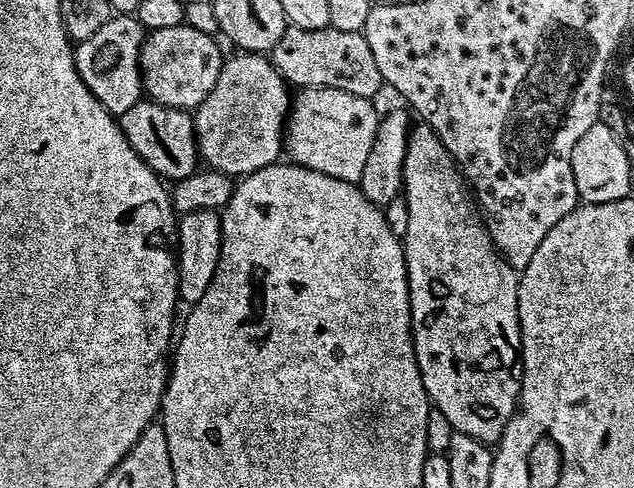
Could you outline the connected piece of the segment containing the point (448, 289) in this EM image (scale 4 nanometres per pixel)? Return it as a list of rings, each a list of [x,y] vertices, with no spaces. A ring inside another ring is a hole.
[[[418,124],[411,129],[402,180],[404,197],[408,204],[408,232],[404,239],[404,249],[406,251],[406,278],[410,281],[410,329],[414,332],[414,350],[424,380],[424,388],[428,392],[433,409],[444,412],[444,416],[448,416],[448,424],[452,424],[452,428],[457,433],[467,434],[487,444],[497,443],[506,431],[510,417],[516,413],[522,392],[522,360],[520,357],[522,336],[520,334],[520,320],[518,319],[519,271],[512,269],[507,264],[498,247],[494,245],[490,234],[486,231],[486,223],[476,205],[476,198],[471,187],[462,171],[459,170],[458,163],[454,161],[448,148],[444,148],[440,136],[436,136],[436,132],[431,126]]]

